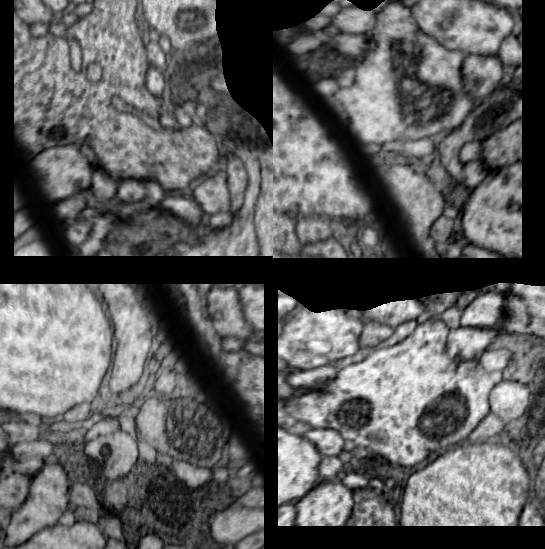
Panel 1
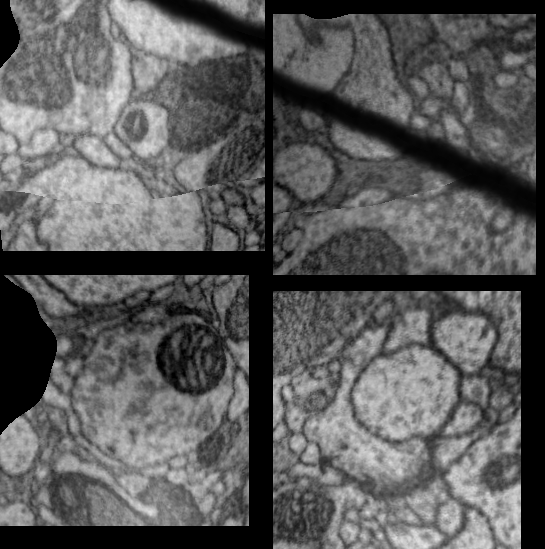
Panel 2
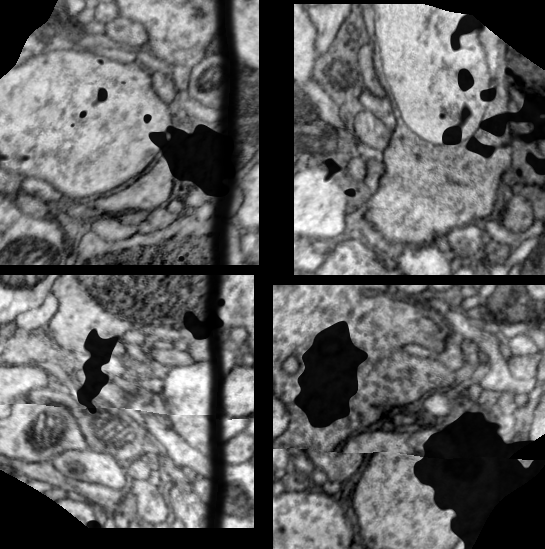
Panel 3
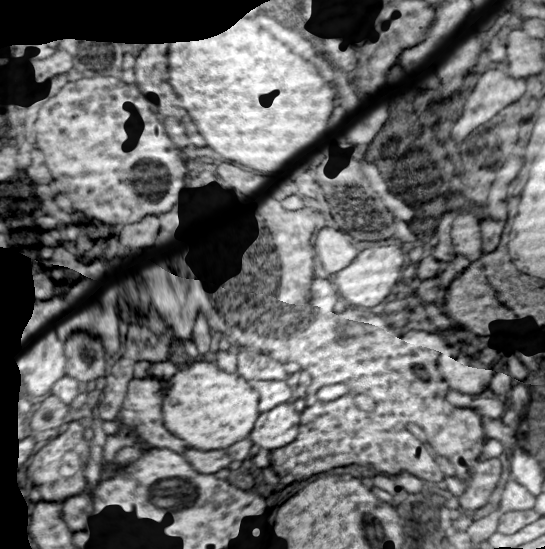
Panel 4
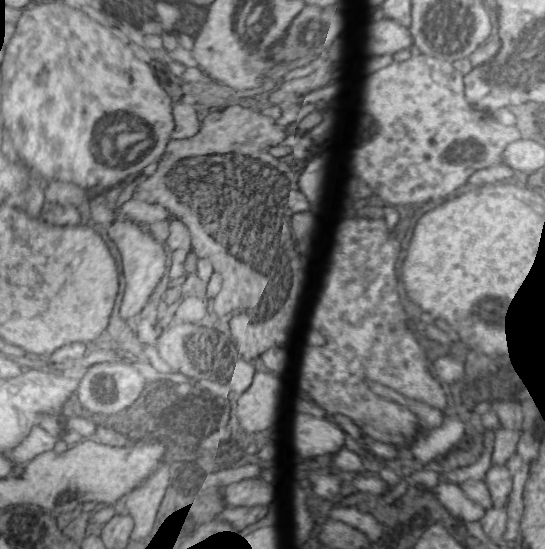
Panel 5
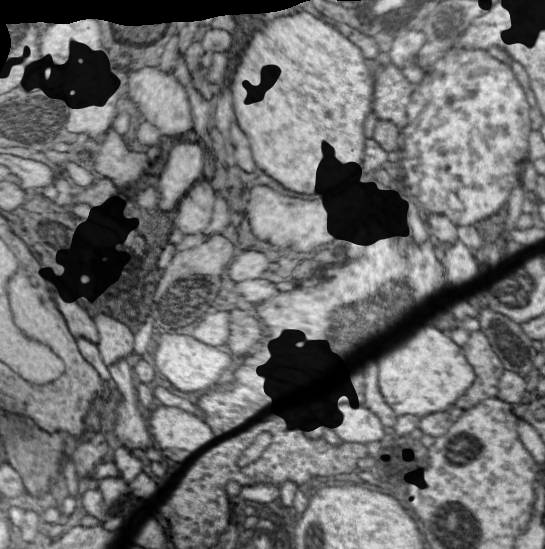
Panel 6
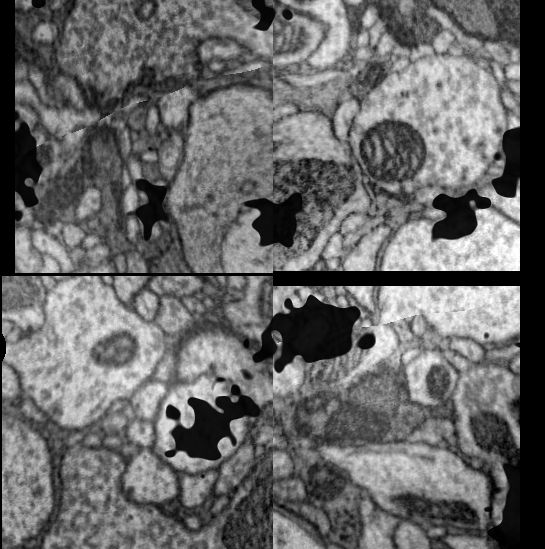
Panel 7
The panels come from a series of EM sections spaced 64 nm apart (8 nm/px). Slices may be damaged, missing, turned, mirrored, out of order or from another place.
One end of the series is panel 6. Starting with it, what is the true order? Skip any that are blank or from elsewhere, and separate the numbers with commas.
6, 1, 4, 5, 3, 7, 2

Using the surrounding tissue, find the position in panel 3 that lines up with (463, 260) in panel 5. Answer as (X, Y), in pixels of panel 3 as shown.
(408, 484)

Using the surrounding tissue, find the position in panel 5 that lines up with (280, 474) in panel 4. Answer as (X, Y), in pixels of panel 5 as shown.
(374, 227)

